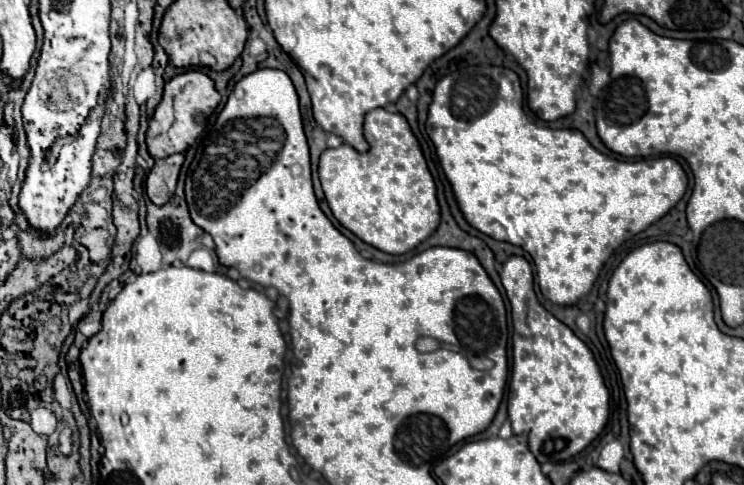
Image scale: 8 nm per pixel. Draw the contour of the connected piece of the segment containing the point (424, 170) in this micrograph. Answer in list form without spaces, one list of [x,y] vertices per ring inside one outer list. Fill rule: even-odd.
[[[375,108],[365,116],[365,138],[369,142],[369,152],[359,154],[355,148],[341,144],[339,148],[327,148],[319,160],[319,178],[325,198],[333,210],[333,216],[363,242],[375,246],[377,250],[389,254],[405,254],[413,250],[419,242],[429,238],[441,220],[437,186],[423,158],[421,146],[411,132],[411,126],[403,114],[387,112],[385,108]]]

